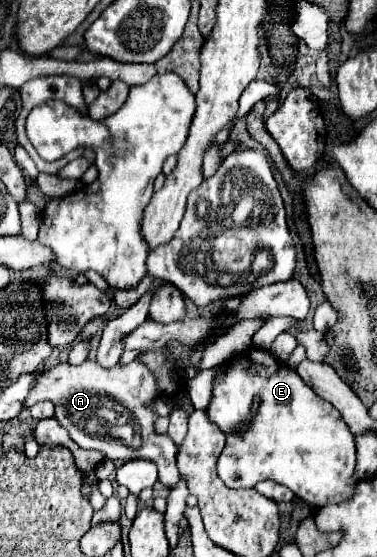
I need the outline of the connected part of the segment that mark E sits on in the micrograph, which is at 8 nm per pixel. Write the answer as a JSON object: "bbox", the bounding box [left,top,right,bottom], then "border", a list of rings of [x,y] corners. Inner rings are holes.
{"bbox":[207,347,357,507],"border":[[[249,347],[247,351],[233,357],[217,371],[213,383],[213,395],[207,407],[207,419],[211,419],[211,423],[215,423],[217,427],[221,427],[221,431],[228,433],[225,449],[221,451],[217,461],[217,473],[221,481],[231,489],[255,487],[259,481],[271,479],[275,483],[289,487],[297,497],[301,497],[313,507],[341,503],[343,499],[351,497],[357,483],[353,479],[355,453],[357,453],[353,435],[347,423],[343,421],[343,417],[339,415],[339,411],[331,403],[327,403],[311,387],[307,387],[295,371],[291,371],[289,367],[287,371],[281,371],[281,367],[283,365],[269,351],[259,347]],[[255,395],[261,397],[261,405],[259,405],[257,421],[253,421],[251,425],[251,431],[243,434],[229,433],[235,425],[239,425],[249,415]]]}

